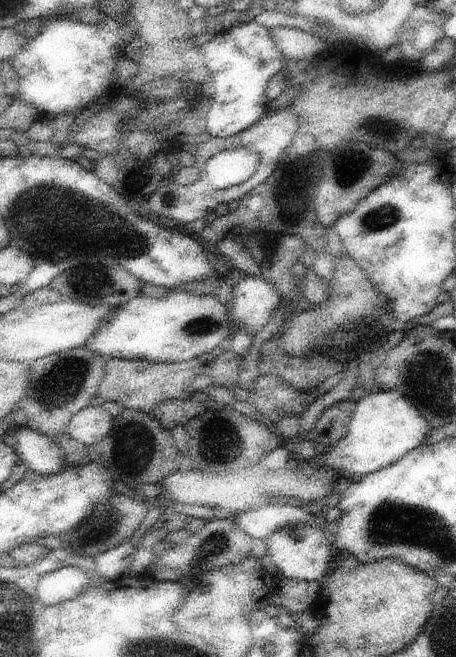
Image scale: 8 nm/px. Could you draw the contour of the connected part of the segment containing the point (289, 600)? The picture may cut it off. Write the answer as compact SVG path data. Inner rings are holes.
M287 579L279 584L278 591L285 610L296 616L310 610L320 592L320 581Z

